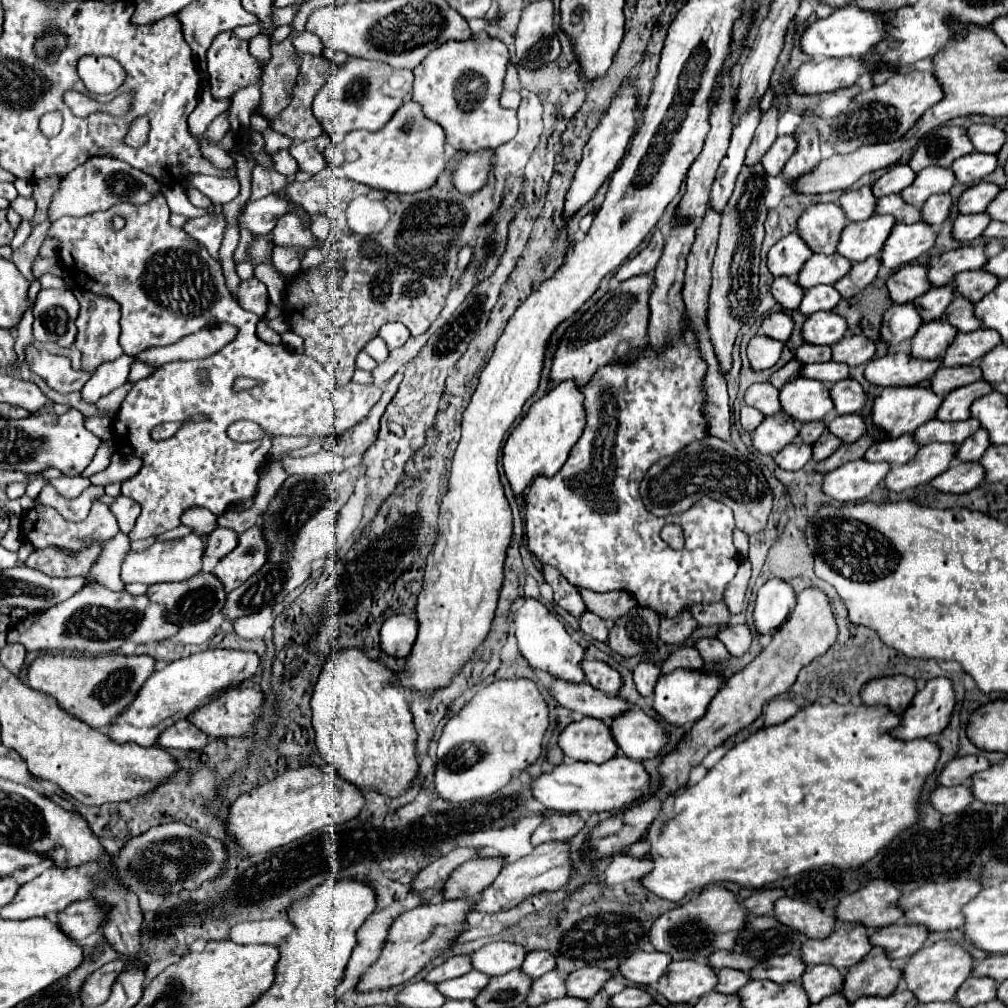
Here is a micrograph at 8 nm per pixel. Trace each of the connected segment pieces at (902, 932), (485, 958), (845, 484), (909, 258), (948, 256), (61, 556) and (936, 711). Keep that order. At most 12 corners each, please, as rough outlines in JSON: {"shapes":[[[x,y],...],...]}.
{"shapes":[[[924,925],[876,929],[872,945],[888,949],[892,959],[912,957],[930,931]],[[494,941],[472,953],[472,965],[486,975],[520,969],[526,949]],[[848,461],[822,489],[840,503],[860,501],[884,481],[890,463]],[[898,223],[880,253],[888,269],[916,261],[936,243],[932,225]],[[986,245],[958,247],[930,265],[936,287],[950,285],[958,273],[982,269]],[[102,545],[36,549],[26,565],[50,577],[88,575]],[[930,679],[890,735],[934,737],[948,725],[952,681]]]}

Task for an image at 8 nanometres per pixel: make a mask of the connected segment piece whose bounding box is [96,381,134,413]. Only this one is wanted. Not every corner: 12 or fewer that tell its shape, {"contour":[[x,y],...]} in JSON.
{"contour":[[134,383],[122,387],[100,397],[96,405],[100,409],[118,411],[120,401],[128,395]]}

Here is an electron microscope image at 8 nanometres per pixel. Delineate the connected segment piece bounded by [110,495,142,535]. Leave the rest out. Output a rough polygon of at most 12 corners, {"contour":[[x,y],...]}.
{"contour":[[120,495],[110,505],[120,531],[128,535],[142,509]]}

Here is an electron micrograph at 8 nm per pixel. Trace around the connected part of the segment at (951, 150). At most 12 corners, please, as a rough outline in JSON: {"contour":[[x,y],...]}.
{"contour":[[964,127],[932,129],[908,165],[950,167],[974,151]]}

